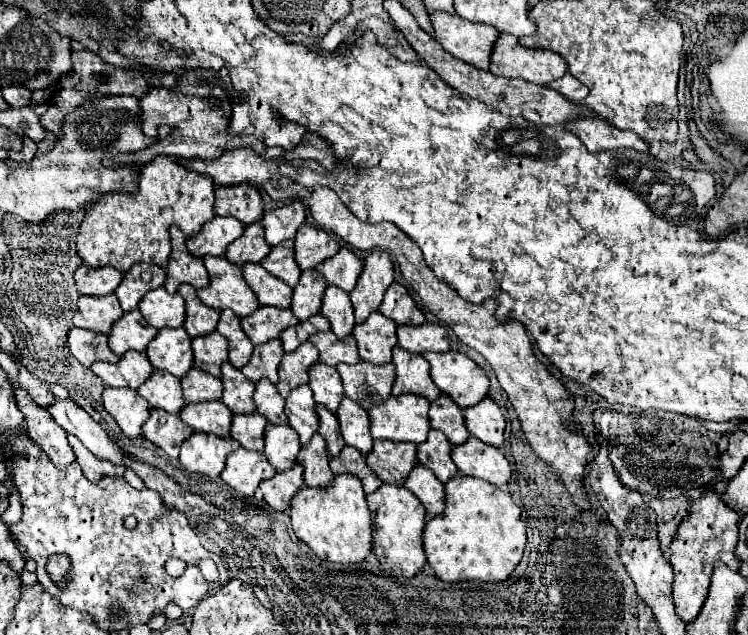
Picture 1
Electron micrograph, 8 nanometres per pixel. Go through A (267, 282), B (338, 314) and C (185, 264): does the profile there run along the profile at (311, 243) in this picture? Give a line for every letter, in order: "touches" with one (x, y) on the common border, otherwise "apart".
A: apart
B: apart
C: apart

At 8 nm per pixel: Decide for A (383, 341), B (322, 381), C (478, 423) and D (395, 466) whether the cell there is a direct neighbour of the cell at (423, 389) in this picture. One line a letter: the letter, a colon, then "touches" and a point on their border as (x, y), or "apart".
A: touches (392, 353)
B: apart
C: apart
D: apart

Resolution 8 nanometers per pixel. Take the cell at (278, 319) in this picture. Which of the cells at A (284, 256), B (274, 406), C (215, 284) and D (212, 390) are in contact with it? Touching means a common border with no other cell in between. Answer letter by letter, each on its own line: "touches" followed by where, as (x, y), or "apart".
A: apart
B: apart
C: touches (250, 313)
D: apart

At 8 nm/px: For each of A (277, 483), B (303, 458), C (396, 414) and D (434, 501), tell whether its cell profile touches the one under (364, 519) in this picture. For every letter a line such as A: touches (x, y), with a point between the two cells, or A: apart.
A: touches (293, 496)
B: touches (320, 486)
C: apart
D: apart

